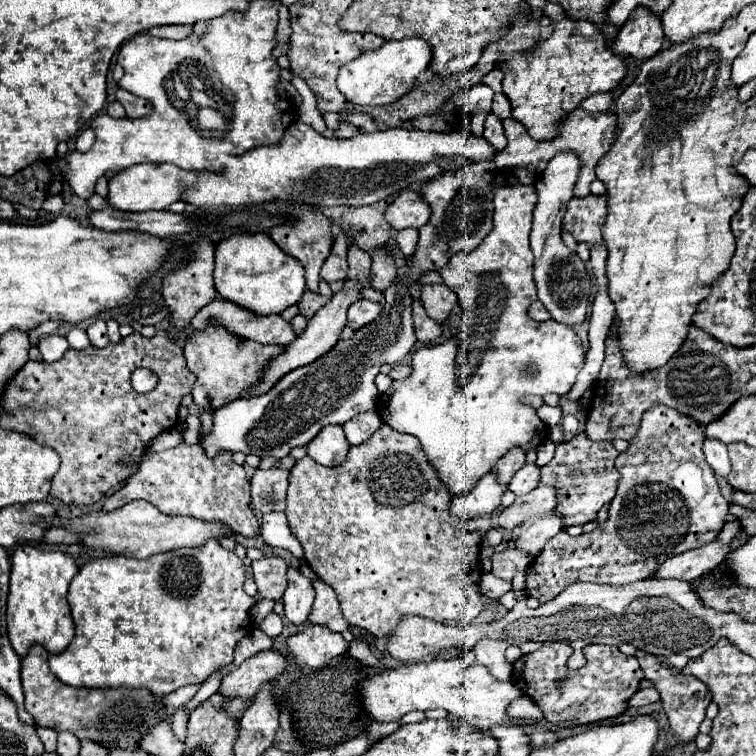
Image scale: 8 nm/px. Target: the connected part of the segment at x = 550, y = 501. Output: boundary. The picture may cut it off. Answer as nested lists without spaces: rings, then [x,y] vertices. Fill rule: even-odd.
[[[538,485],[532,493],[524,497],[516,497],[516,501],[502,509],[498,515],[498,527],[502,529],[514,529],[536,515],[546,515],[556,507],[556,493],[548,489],[548,485]]]

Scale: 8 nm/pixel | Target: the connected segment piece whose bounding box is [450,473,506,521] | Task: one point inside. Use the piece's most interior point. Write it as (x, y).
(485, 499)

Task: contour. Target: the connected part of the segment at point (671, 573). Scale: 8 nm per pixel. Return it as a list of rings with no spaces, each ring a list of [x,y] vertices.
[[[740,529],[740,533],[728,545],[724,545],[720,541],[712,541],[710,545],[702,545],[700,549],[692,549],[688,553],[676,555],[660,565],[660,569],[656,571],[656,577],[658,579],[674,577],[674,579],[684,579],[684,581],[696,581],[702,575],[706,575],[708,571],[716,569],[728,553],[742,547],[748,539],[750,539],[748,533],[744,529]]]

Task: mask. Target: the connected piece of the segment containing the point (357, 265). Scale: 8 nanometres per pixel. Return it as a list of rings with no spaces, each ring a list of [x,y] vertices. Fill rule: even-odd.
[[[356,241],[348,247],[348,277],[360,277],[366,287],[370,287],[370,253],[360,251]]]

